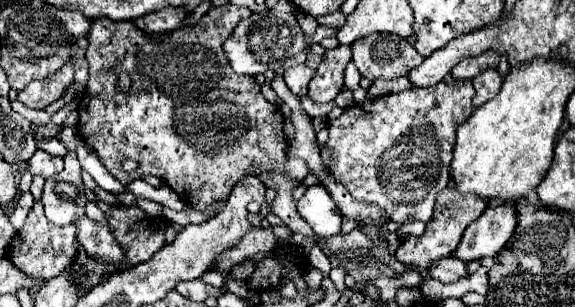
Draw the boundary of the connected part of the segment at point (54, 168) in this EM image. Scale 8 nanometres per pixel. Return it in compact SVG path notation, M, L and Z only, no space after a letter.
M36 150L32 154L32 158L26 162L28 170L32 176L44 176L44 178L52 178L56 174L62 172L64 168L64 160L60 156L52 156L44 150Z

